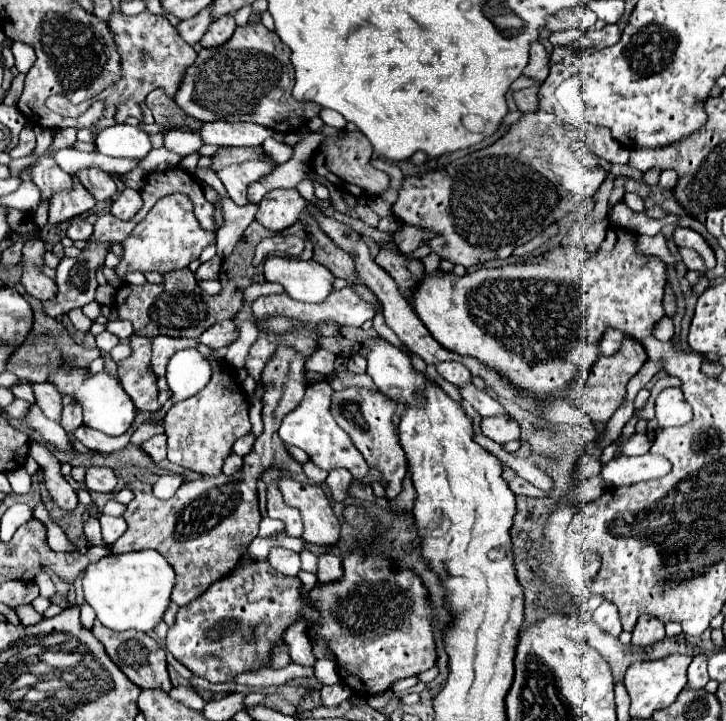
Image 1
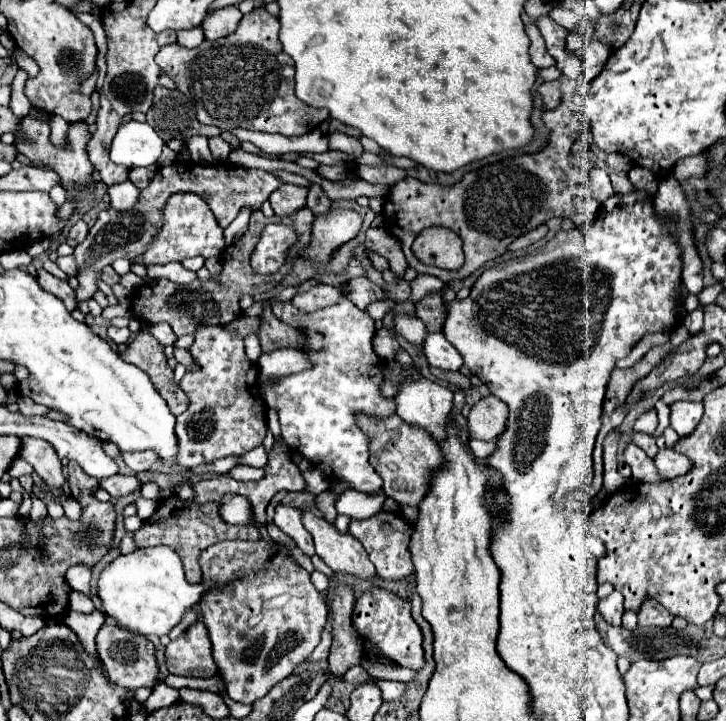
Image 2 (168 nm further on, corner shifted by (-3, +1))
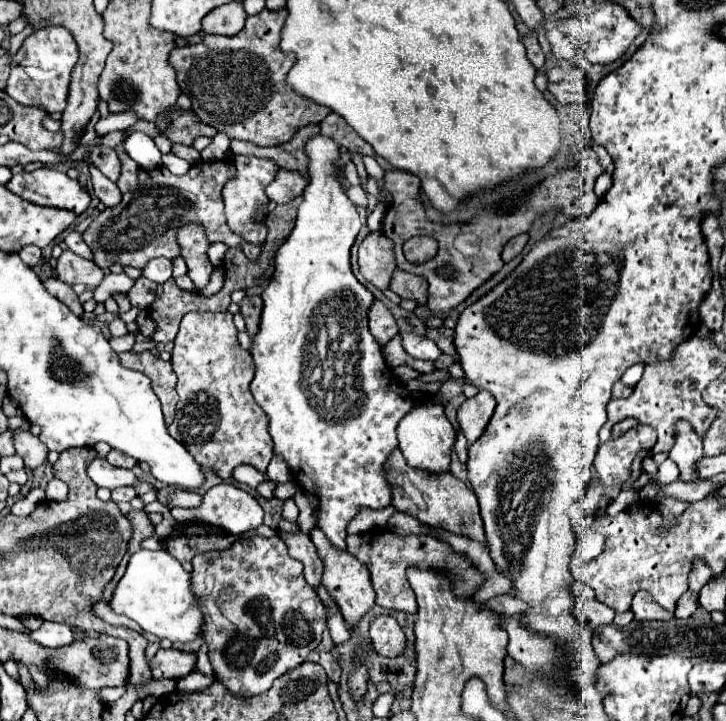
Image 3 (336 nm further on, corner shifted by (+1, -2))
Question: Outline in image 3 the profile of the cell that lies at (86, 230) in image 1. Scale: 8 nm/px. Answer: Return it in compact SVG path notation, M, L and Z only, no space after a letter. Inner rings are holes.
M71 231L71 233L65 237L65 243L67 243L67 247L69 247L73 253L77 253L79 257L93 259L93 253L91 253L91 249L85 245L83 235L81 235L79 231Z

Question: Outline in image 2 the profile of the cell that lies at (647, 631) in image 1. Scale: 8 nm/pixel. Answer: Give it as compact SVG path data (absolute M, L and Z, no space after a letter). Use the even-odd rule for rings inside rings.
M645 598L639 608L639 626L671 626L673 616L653 598Z

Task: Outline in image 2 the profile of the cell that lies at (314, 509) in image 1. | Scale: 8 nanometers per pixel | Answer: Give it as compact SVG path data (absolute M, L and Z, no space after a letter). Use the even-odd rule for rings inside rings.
M311 512L303 514L303 526L315 540L317 556L331 570L369 580L375 576L375 566L371 564L365 548L351 534L339 534L333 524Z

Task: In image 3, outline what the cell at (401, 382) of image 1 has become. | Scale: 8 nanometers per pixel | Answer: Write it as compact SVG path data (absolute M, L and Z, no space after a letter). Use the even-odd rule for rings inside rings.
M417 405L417 409L405 413L405 417L399 421L397 437L399 437L399 449L403 457L409 461L411 467L419 467L431 473L449 471L449 455L451 447L455 443L455 429L449 423L449 419L443 413L443 405Z

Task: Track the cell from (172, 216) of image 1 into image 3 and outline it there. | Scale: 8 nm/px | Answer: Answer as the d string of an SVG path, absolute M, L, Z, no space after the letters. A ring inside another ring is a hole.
M197 223L181 225L177 229L177 243L179 243L181 257L189 267L187 275L193 279L195 285L199 285L199 289L203 289L209 283L209 275L213 271L213 265L207 257L211 245L207 243L205 231Z

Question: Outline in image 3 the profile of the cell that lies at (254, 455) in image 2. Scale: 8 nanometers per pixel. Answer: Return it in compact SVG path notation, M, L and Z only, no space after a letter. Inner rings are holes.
M237 465L237 469L233 469L233 479L241 481L241 483L247 483L249 487L255 489L263 481L263 475L257 473L251 465Z

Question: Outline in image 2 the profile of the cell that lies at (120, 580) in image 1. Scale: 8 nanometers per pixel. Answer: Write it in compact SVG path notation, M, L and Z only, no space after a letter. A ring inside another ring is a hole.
M155 546L155 548L139 548L131 554L119 556L117 560L113 560L99 578L99 598L103 600L103 608L107 610L107 614L111 614L113 618L117 618L117 622L125 628L137 630L143 636L165 636L169 634L183 618L183 614L187 610L191 610L201 596L201 586L191 586L185 580L183 574L183 566L181 566L181 558L175 554L175 550L171 550L169 546Z

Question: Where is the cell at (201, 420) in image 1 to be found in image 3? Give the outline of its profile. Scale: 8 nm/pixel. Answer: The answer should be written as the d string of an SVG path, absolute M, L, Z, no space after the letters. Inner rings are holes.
M229 311L187 313L175 337L171 365L177 375L179 403L169 433L185 445L201 467L213 469L223 479L229 479L239 463L249 463L265 473L273 455L273 441L267 431L267 415L249 391L255 365L237 341L233 315Z

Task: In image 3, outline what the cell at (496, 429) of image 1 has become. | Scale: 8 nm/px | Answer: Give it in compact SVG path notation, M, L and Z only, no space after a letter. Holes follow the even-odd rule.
M479 391L475 397L467 399L457 409L457 421L459 421L463 435L467 437L469 445L481 437L493 411L495 411L495 399L487 391Z

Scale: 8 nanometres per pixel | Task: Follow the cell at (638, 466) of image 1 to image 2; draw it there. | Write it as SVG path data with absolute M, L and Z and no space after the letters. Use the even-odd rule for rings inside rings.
M669 448L659 450L659 454L653 462L655 462L657 470L661 470L661 474L665 474L665 478L677 478L681 474L687 474L693 468L693 462L687 456L679 454L675 450L669 450Z

